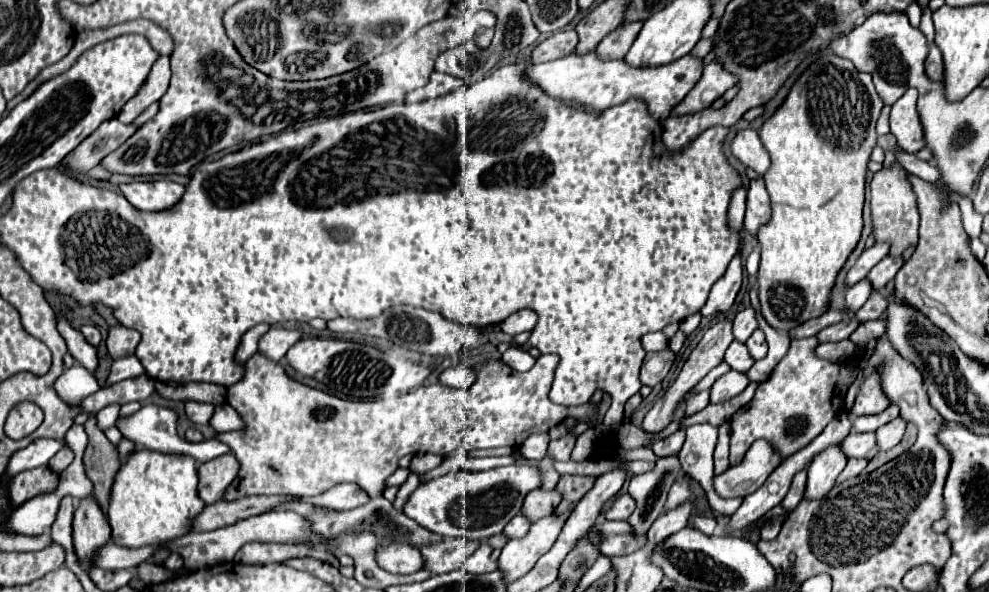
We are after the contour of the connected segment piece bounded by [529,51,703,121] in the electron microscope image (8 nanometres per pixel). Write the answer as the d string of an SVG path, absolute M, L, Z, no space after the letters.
M597 51L589 53L571 53L567 57L547 61L541 65L533 65L529 69L531 79L549 95L561 97L563 101L579 103L593 111L603 111L607 107L619 105L629 97L639 97L647 103L649 113L657 121L665 121L675 105L685 99L685 95L695 87L695 83L703 75L703 59L693 55L683 55L679 61L671 65L659 65L655 69L635 69L627 65L625 59L603 61Z

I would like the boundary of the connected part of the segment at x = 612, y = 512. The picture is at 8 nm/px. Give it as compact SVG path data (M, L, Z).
M625 493L625 495L619 495L603 515L613 521L625 521L631 515L631 509L635 509L635 501L631 501L631 497L627 497Z

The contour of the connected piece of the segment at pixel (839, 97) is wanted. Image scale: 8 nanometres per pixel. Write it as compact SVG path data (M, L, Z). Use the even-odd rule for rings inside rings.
M829 51L811 63L793 85L785 103L759 131L759 137L771 155L771 167L763 179L771 197L773 217L757 235L763 249L757 285L761 315L777 331L791 331L829 309L837 273L861 239L865 175L871 151L877 145L875 123L881 109L883 101L873 87L871 75L855 71L851 61L835 57L835 53Z

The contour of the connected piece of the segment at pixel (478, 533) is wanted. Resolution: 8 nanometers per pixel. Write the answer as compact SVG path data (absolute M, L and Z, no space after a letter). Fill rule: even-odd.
M507 465L489 471L455 471L419 485L403 505L403 513L443 537L469 537L471 541L481 541L501 533L521 511L525 495L541 487L541 481L541 471L533 465Z

